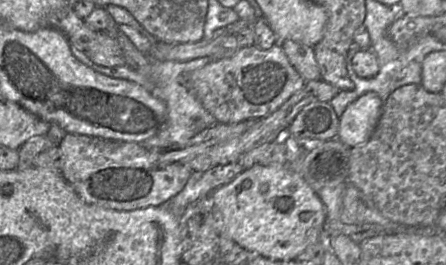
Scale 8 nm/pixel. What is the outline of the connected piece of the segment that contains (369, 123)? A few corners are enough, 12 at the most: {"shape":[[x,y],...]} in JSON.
{"shape":[[369,91],[339,117],[346,146],[371,137],[384,102]]}

